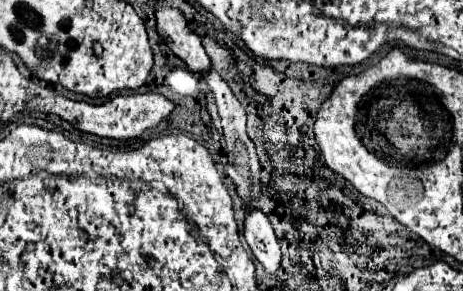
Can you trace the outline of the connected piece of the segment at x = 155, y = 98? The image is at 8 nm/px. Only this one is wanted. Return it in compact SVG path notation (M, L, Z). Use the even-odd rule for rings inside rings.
M133 93L133 95L117 95L107 103L101 105L93 105L87 101L73 101L67 99L63 95L53 95L41 101L43 111L47 113L57 113L61 119L73 123L79 131L85 133L93 133L93 135L101 135L101 137L111 137L111 139L131 139L141 135L145 129L155 127L157 123L161 123L161 119L165 119L171 111L173 111L173 103L157 93Z

